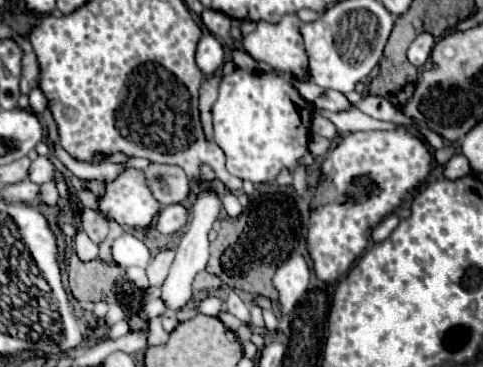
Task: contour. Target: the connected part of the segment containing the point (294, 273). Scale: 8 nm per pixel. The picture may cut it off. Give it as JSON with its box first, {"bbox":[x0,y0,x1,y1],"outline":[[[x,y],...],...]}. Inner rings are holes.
{"bbox":[274,253,310,314],"outline":[[[292,253],[288,262],[280,266],[274,274],[274,288],[278,290],[278,301],[284,314],[292,314],[296,309],[298,298],[308,290],[310,268],[302,254]]]}

